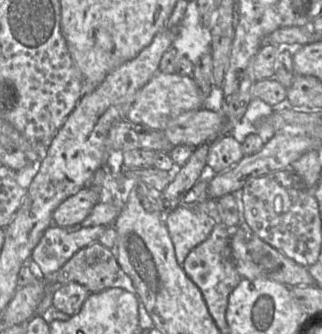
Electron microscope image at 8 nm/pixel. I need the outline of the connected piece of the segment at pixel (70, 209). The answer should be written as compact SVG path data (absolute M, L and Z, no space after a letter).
M85 186L76 194L64 200L52 214L52 225L70 227L85 220L99 202L99 194L90 186Z

